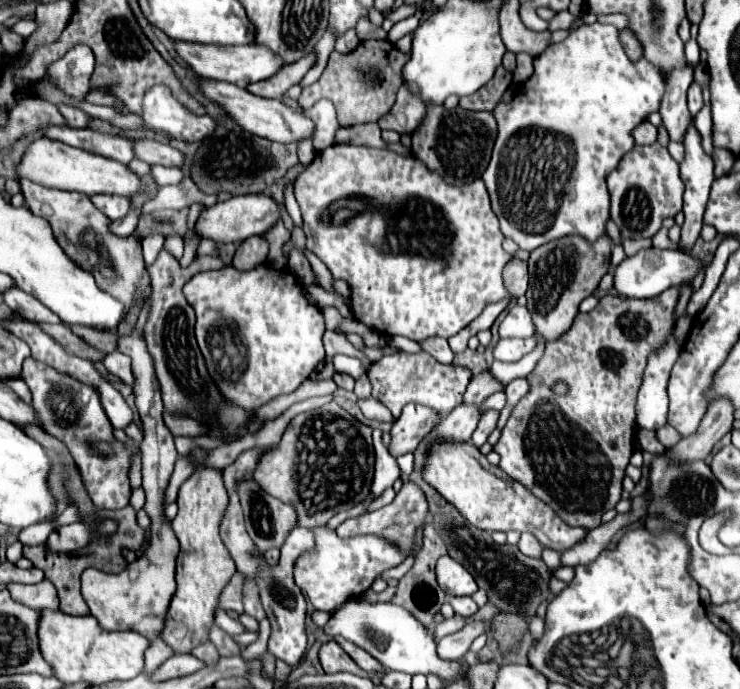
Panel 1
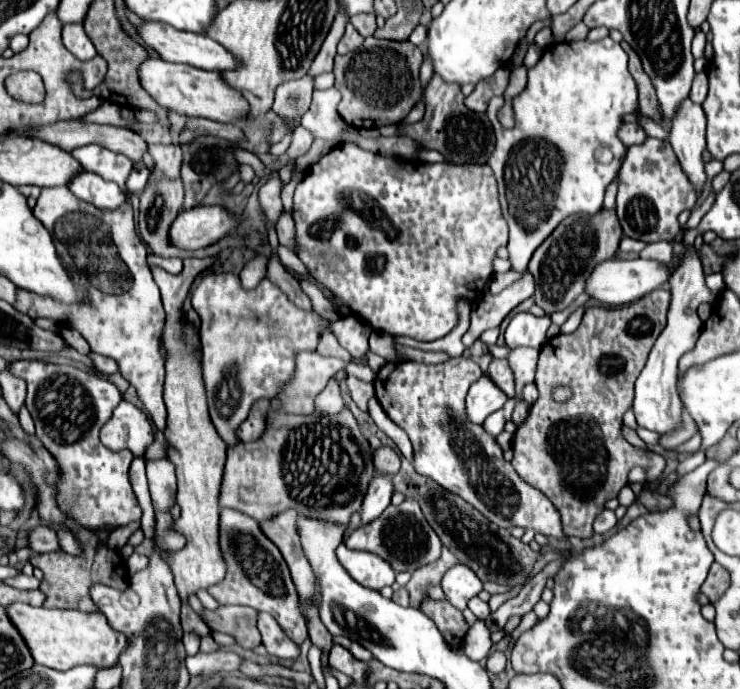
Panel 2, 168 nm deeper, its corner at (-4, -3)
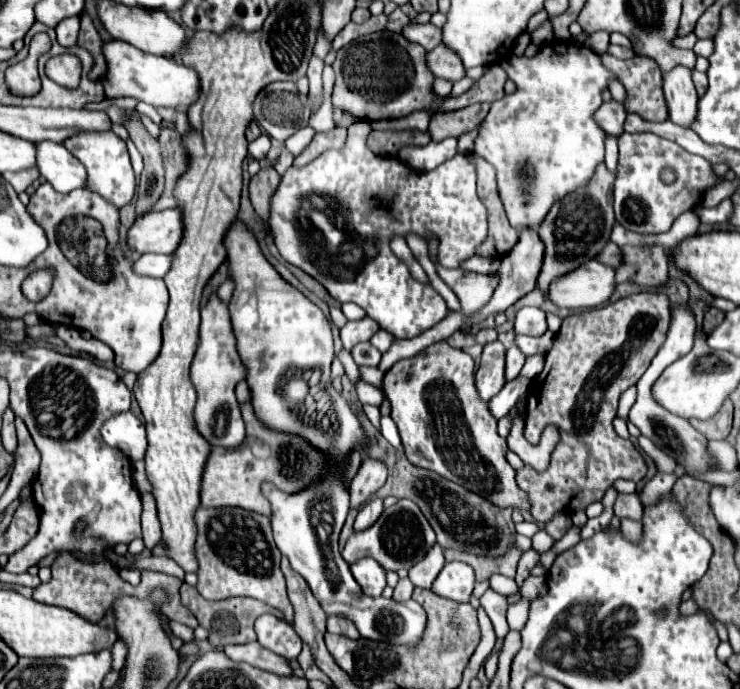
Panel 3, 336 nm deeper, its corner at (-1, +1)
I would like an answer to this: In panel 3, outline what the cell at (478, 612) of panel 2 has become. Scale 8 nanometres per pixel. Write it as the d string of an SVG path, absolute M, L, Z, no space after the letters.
M488 589L482 597L480 597L480 603L482 607L486 609L490 621L492 621L492 627L494 627L494 633L498 639L504 639L506 633L510 631L508 623L506 623L506 609L508 609L508 599L500 593L496 593L494 589Z

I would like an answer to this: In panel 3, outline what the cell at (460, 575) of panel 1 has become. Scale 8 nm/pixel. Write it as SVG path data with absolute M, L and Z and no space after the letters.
M452 561L446 563L444 569L440 571L440 575L436 577L436 581L432 583L432 591L436 595L448 597L452 601L468 601L474 589L474 569L466 563L460 561Z

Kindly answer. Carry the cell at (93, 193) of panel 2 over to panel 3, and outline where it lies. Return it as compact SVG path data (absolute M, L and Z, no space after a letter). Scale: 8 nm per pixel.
M40 141L36 145L36 167L40 175L58 191L68 193L78 187L86 187L84 165L66 151L64 145L52 141Z

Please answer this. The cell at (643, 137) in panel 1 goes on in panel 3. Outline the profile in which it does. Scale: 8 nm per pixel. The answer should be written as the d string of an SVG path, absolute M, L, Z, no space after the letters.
M610 99L610 101L604 101L598 111L594 113L594 121L608 133L608 135L620 135L622 133L622 125L624 125L624 119L626 119L626 109L622 103Z

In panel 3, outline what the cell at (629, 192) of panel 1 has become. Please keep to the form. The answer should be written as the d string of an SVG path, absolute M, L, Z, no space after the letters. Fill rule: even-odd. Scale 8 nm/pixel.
M622 133L618 137L620 159L616 169L616 185L614 185L614 213L616 221L628 231L640 235L658 235L666 233L674 219L684 211L692 211L704 199L704 193L724 181L712 171L712 165L688 151L680 145L662 139L654 133ZM664 167L672 167L676 171L676 181L666 185L660 181L660 171Z

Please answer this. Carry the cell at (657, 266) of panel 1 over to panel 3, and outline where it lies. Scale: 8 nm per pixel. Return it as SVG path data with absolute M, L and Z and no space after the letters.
M596 259L580 265L568 275L560 275L548 287L546 299L564 309L598 307L614 291L614 269Z

